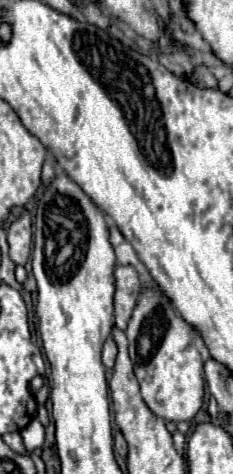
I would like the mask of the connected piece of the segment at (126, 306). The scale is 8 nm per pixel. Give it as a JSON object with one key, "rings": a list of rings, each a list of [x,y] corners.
{"rings":[[[118,266],[114,270],[114,322],[116,328],[126,330],[126,324],[132,316],[132,310],[136,306],[136,296],[140,292],[140,280],[134,266]]]}

